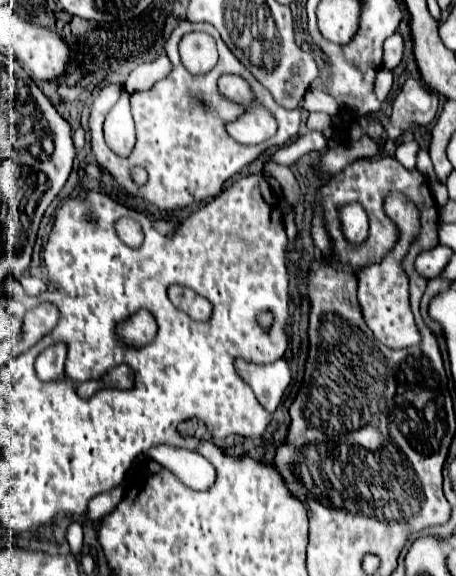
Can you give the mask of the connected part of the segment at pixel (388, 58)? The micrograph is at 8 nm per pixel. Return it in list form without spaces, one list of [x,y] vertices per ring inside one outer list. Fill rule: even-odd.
[[[395,33],[383,43],[383,69],[397,67],[401,61],[401,55],[403,55],[403,37]]]

